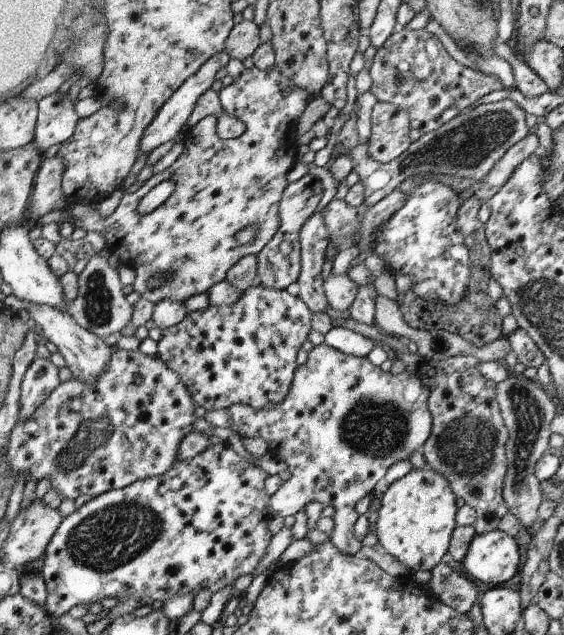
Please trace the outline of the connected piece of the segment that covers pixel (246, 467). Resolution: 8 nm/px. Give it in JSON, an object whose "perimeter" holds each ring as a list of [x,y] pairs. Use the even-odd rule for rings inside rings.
{"perimeter":[[[226,443],[210,445],[195,457],[187,460],[177,461],[170,470],[160,476],[150,477],[147,479],[138,480],[130,486],[123,489],[109,490],[97,497],[84,503],[73,515],[66,517],[58,534],[55,535],[51,545],[48,547],[45,559],[44,568],[42,570],[48,588],[50,598],[47,599],[47,609],[53,617],[63,617],[65,613],[70,613],[74,607],[80,606],[83,609],[89,607],[95,601],[100,602],[101,599],[116,597],[118,600],[132,598],[143,600],[144,598],[153,599],[165,603],[167,599],[178,598],[179,595],[196,596],[202,591],[209,589],[211,593],[221,591],[223,587],[233,586],[235,579],[241,575],[253,575],[260,561],[265,555],[265,549],[269,545],[271,539],[271,531],[267,529],[267,517],[269,517],[269,497],[263,489],[263,483],[269,474],[265,473],[259,466],[251,465],[245,458],[241,459],[233,449],[229,449]]]}

